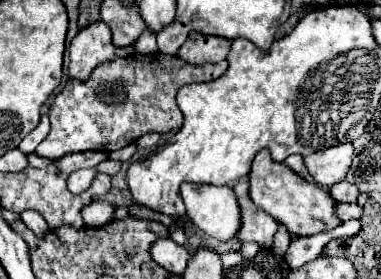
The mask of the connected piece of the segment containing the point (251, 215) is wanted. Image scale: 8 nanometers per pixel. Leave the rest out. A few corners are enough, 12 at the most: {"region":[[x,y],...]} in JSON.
{"region":[[249,182],[233,186],[241,206],[237,240],[269,248],[277,222],[249,198]]}

